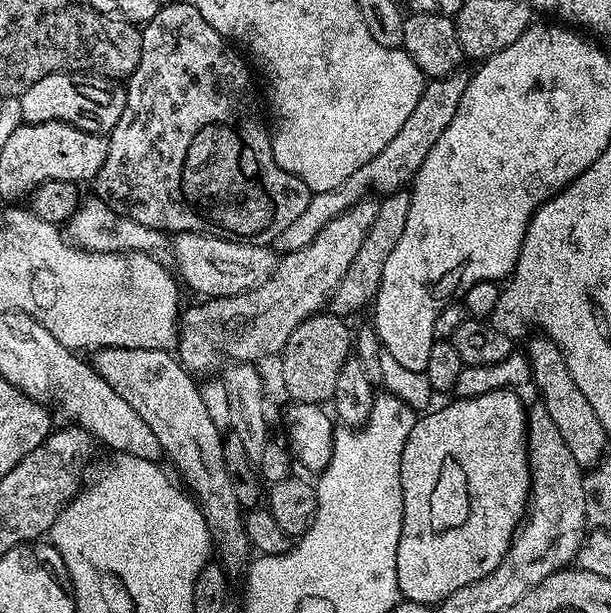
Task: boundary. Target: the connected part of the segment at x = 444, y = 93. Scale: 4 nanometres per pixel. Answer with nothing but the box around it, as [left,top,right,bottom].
[275,72,469,252]

